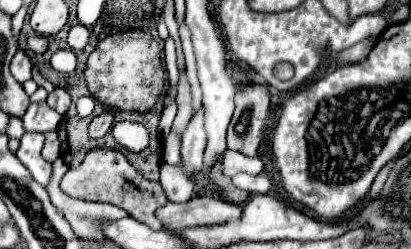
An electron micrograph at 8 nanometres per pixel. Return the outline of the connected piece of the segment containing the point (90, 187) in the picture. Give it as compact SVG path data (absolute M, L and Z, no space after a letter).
M93 149L89 151L82 165L78 169L68 169L66 175L60 181L60 189L76 199L84 201L100 201L100 203L112 203L122 209L126 209L136 221L146 223L154 231L160 229L158 219L154 219L154 211L166 203L166 195L160 187L160 183L144 179L130 163L128 159L115 149Z

